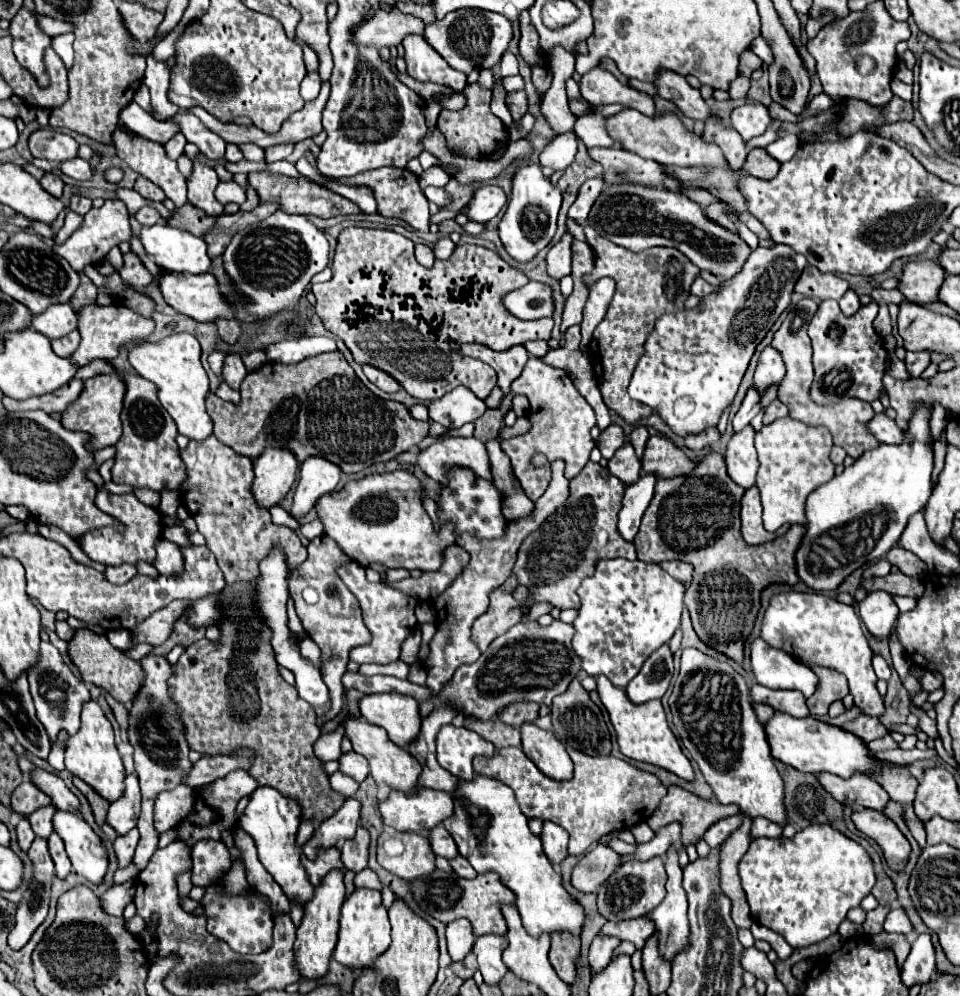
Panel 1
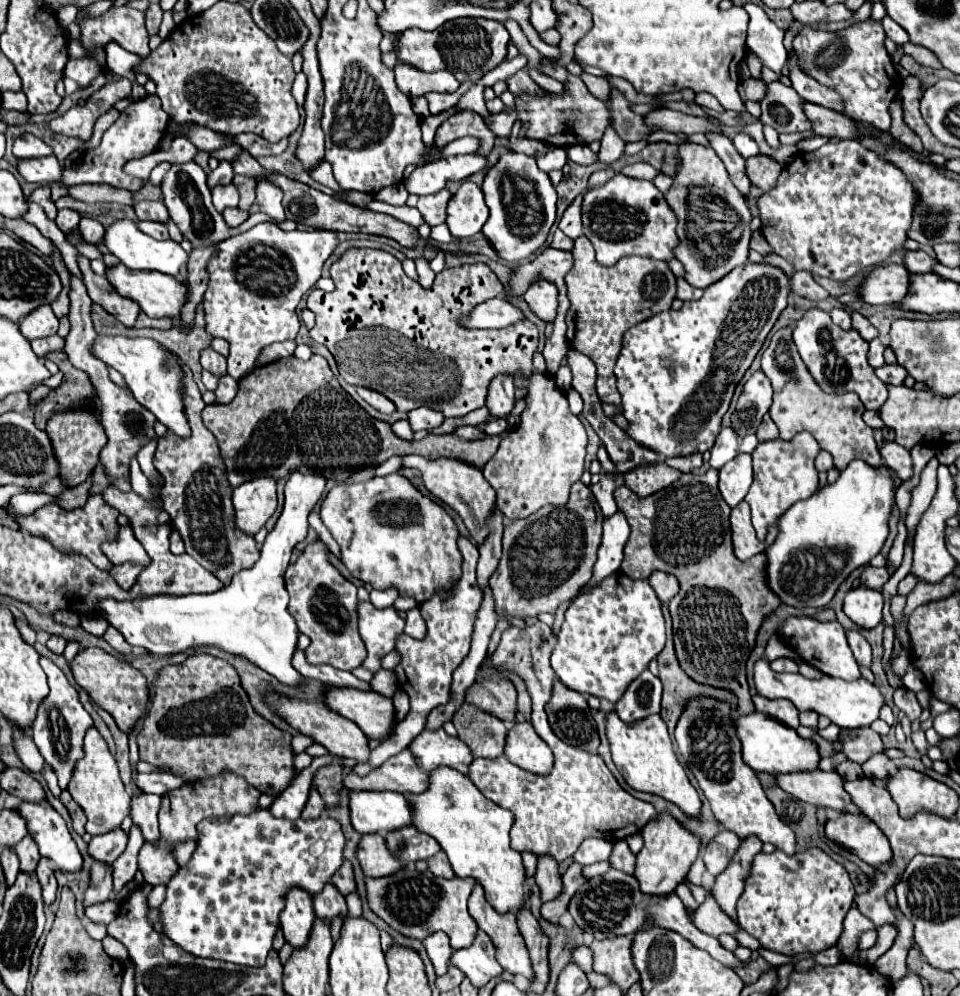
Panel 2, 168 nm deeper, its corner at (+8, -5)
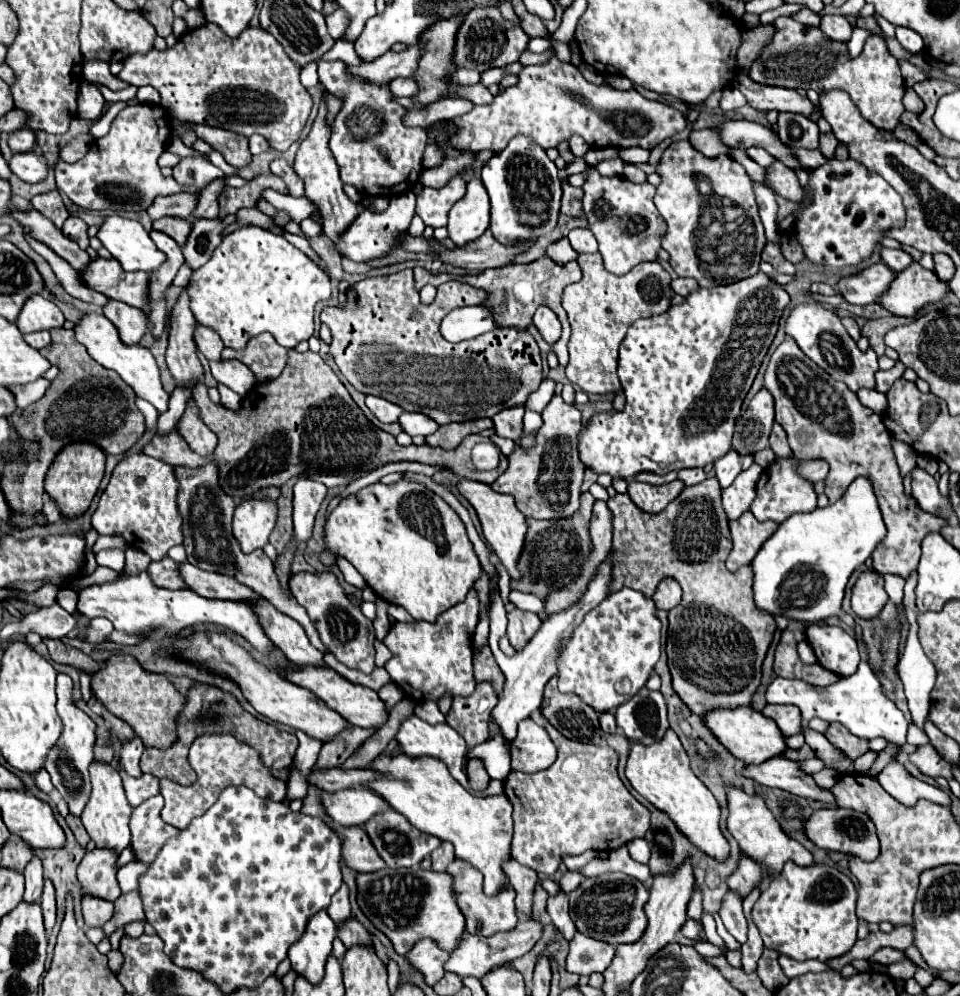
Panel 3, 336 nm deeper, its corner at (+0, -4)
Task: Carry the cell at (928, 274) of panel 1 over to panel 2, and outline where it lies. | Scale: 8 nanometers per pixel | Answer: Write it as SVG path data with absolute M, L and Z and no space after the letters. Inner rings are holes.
M880 265L860 285L862 301L870 305L900 303L910 289L910 271L904 265Z

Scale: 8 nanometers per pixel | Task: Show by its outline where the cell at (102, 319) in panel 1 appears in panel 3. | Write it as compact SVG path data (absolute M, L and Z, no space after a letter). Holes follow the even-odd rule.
M38 378L36 382L30 382L26 386L18 386L18 388L8 388L10 392L14 392L14 402L18 408L26 408L30 404L34 404L36 400L40 400L44 396L44 392L48 390L50 382L44 378Z

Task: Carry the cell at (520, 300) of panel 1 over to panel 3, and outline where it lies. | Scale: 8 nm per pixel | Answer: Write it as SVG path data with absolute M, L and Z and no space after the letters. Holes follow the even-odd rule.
M470 306L470 308L458 308L444 316L440 322L440 334L442 338L450 342L462 342L476 338L480 334L486 334L496 328L496 322L484 306Z

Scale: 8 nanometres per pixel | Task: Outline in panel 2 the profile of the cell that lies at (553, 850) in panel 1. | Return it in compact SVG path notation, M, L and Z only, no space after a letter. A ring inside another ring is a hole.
M550 855L538 857L538 867L536 867L534 879L536 879L536 883L538 883L540 891L542 891L542 901L556 899L558 893L562 891L558 861L554 861L554 857L550 857Z

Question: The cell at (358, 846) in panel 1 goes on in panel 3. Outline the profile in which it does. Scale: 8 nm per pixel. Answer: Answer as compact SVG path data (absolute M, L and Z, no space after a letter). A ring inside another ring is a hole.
M342 884L340 890L334 894L332 904L328 906L328 916L334 920L334 924L342 924L342 920L350 918L350 902L348 902L348 888Z

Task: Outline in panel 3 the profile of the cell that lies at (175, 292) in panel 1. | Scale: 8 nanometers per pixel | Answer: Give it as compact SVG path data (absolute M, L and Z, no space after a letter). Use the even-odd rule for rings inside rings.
M94 258L90 264L78 272L82 284L104 294L106 298L120 300L134 308L146 308L148 298L148 274L146 272L126 272L114 258Z

